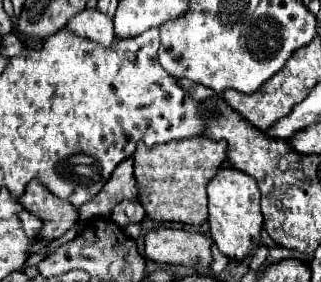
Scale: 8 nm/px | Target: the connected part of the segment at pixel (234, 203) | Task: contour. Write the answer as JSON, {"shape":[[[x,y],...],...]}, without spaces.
{"shape":[[[220,167],[216,177],[210,179],[208,187],[208,225],[210,235],[220,249],[230,259],[244,259],[260,245],[262,213],[260,213],[260,191],[254,179],[232,167]]]}

